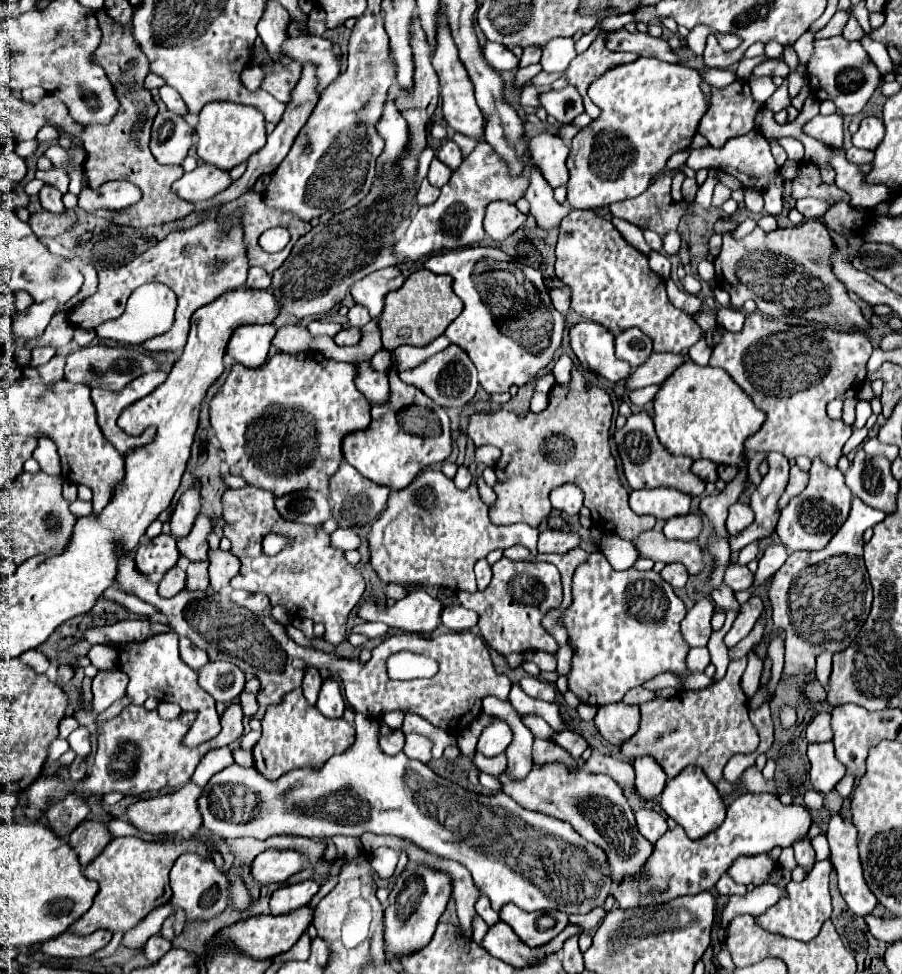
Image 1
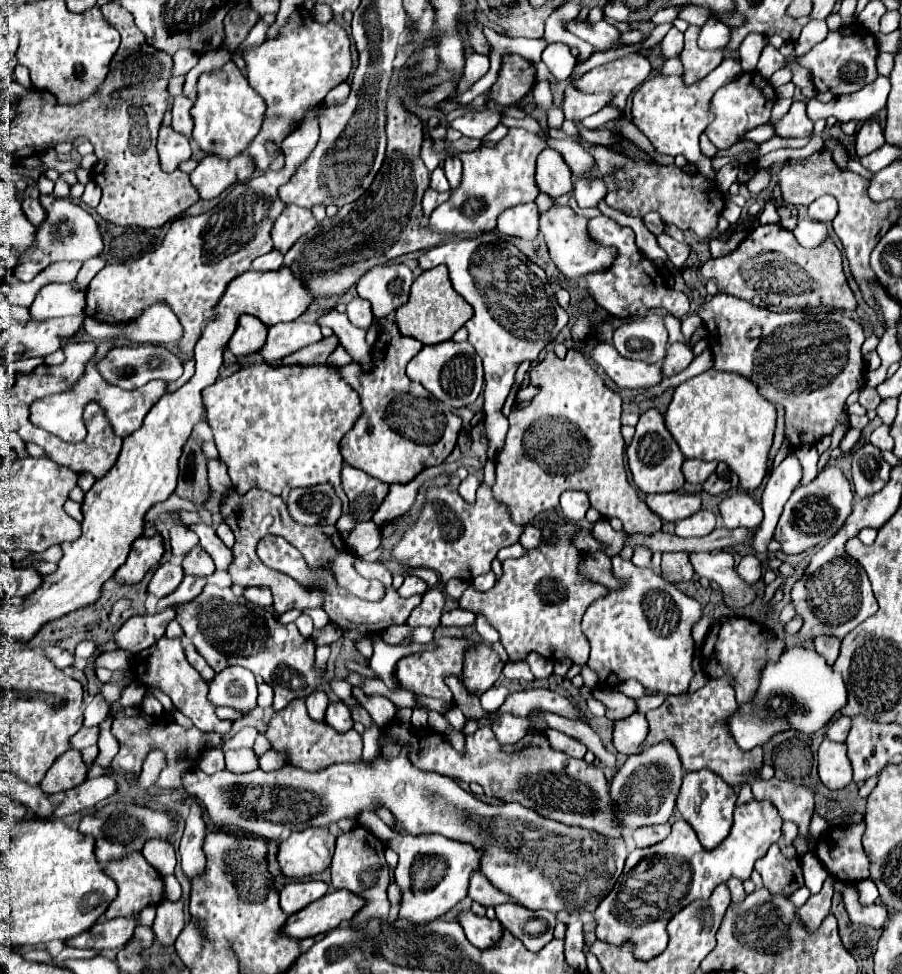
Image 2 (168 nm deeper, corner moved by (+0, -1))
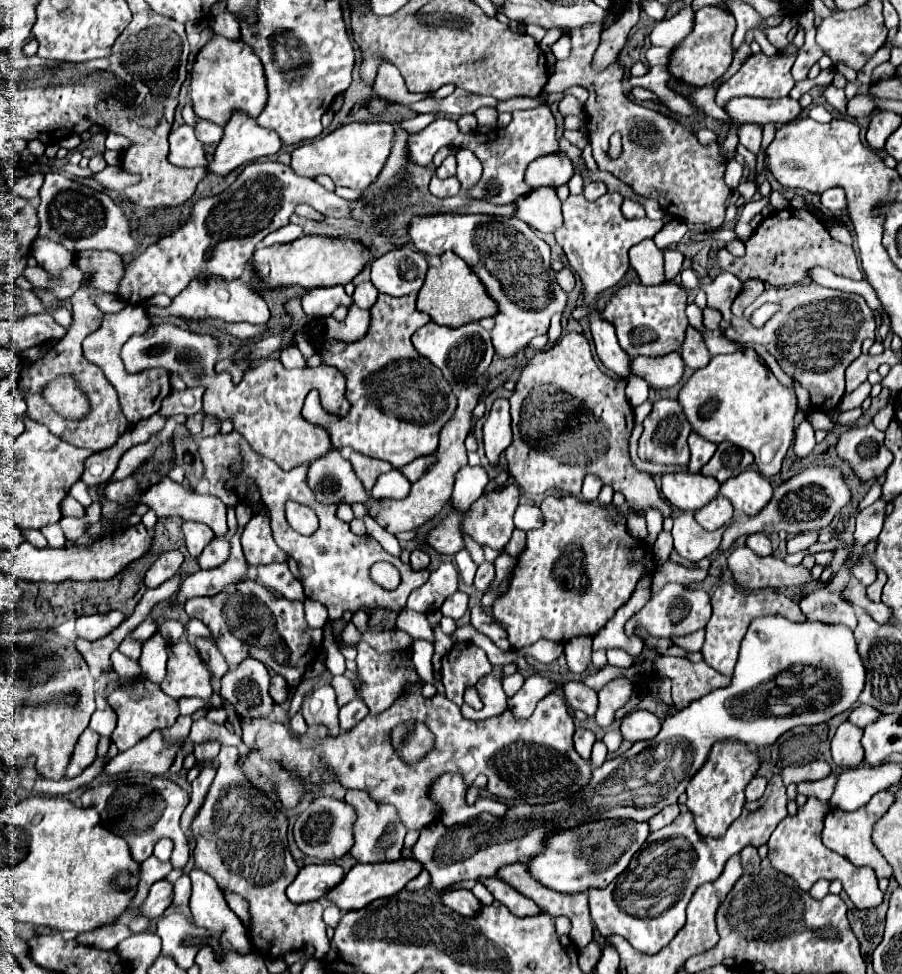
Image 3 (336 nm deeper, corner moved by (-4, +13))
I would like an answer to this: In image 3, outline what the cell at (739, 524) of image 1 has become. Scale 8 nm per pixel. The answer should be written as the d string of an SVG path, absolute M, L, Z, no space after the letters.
M746 469L722 483L720 495L724 495L734 505L736 513L756 515L772 499L772 485L762 477L760 471Z

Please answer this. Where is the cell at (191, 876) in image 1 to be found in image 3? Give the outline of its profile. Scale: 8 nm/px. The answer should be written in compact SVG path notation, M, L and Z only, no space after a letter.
M210 765L210 767L204 767L204 769L200 771L200 775L192 781L192 799L190 799L190 803L188 803L186 811L184 811L184 817L182 817L182 825L184 825L186 835L192 835L192 831L190 831L190 821L192 821L192 817L196 815L196 809L202 805L202 801L204 801L204 797L206 797L206 791L208 791L212 779L214 779L214 775L216 775L216 767Z

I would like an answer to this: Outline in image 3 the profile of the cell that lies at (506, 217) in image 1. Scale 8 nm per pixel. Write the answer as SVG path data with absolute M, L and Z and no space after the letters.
M534 189L520 197L516 217L542 233L554 233L564 223L560 205L562 201L554 189Z

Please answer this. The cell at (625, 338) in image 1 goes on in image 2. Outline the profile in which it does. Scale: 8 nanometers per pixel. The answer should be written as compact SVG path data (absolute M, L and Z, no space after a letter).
M650 313L644 319L624 323L612 339L616 351L626 359L658 363L664 359L668 331L662 323L662 313Z

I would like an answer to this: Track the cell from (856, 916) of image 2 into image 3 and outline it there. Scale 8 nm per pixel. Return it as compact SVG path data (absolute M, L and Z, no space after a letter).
M808 797L808 801L802 807L798 807L798 813L782 819L780 825L776 827L776 831L772 833L772 837L768 841L768 849L770 849L768 859L774 869L794 877L794 881L798 881L800 889L804 889L804 891L808 891L818 879L828 879L828 881L838 879L858 909L872 909L872 907L880 905L882 897L884 897L884 893L878 889L878 879L876 879L874 871L870 867L854 867L848 859L840 857L838 853L828 849L820 839L820 833L824 827L824 817L826 817L828 809L830 809L828 801Z

